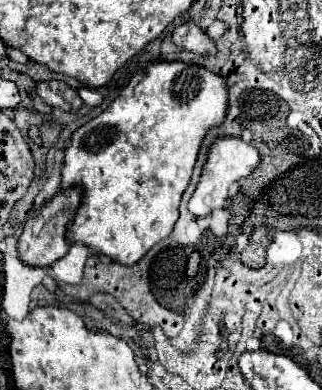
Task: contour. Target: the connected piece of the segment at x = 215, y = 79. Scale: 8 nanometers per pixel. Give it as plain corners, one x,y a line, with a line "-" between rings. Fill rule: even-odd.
157,61
143,73
135,73
121,95
101,115
73,133
71,145
65,149
63,187
83,185
85,189
67,239
71,243
79,241
93,253
107,255
117,263
135,265
155,243
169,237
179,219
181,195
191,181
201,141
211,127
219,127
225,121
227,101
225,79
199,65

